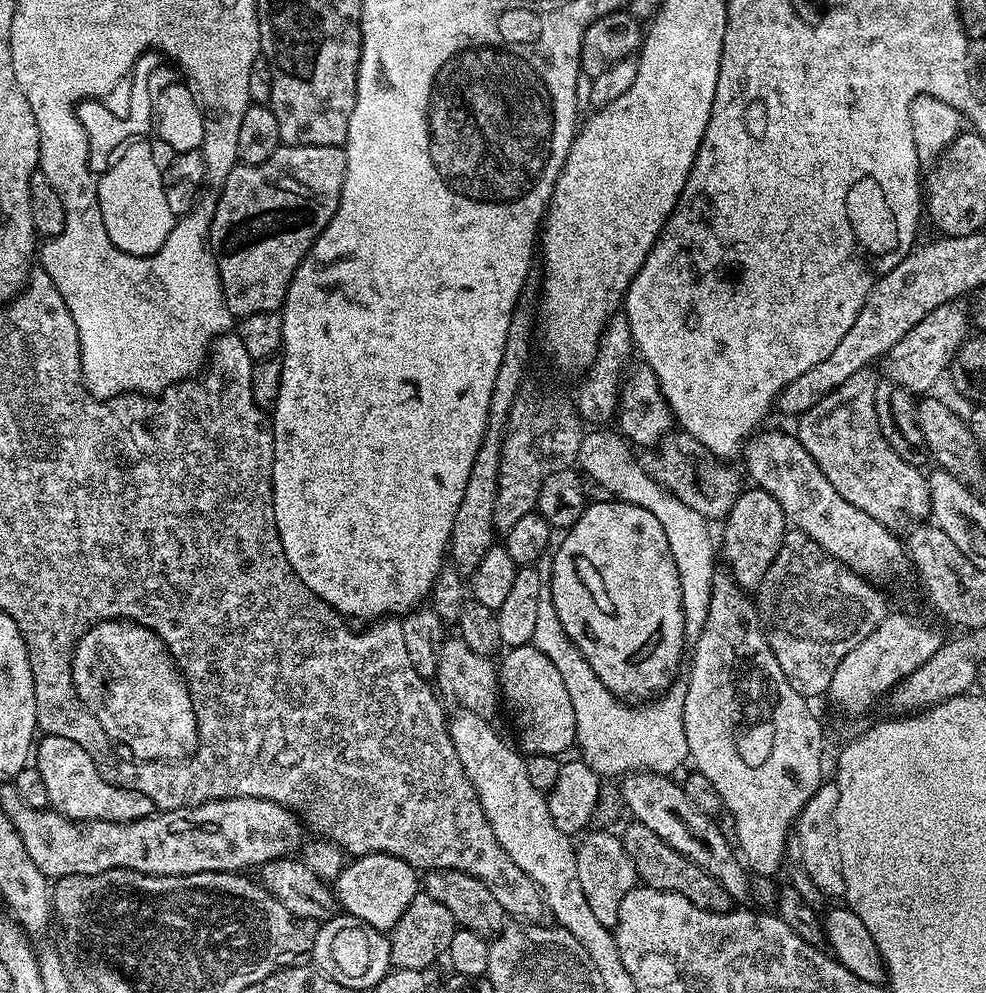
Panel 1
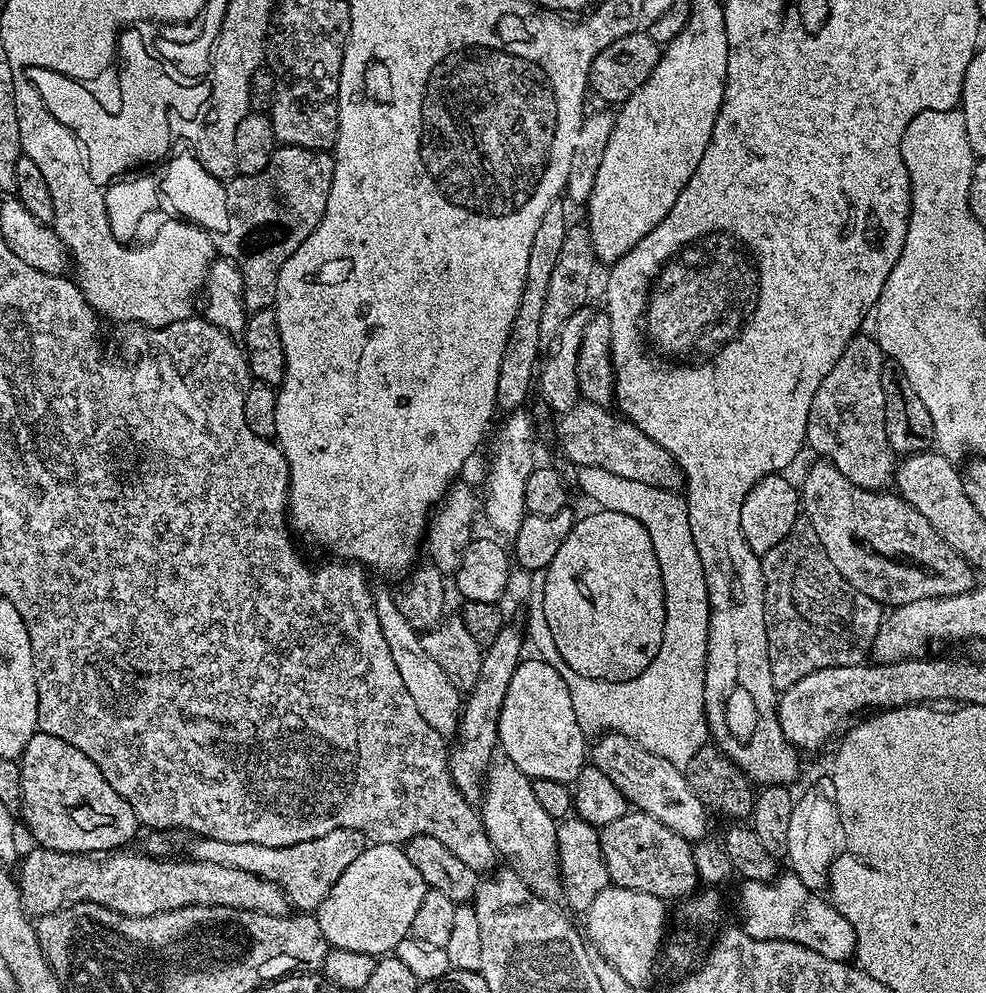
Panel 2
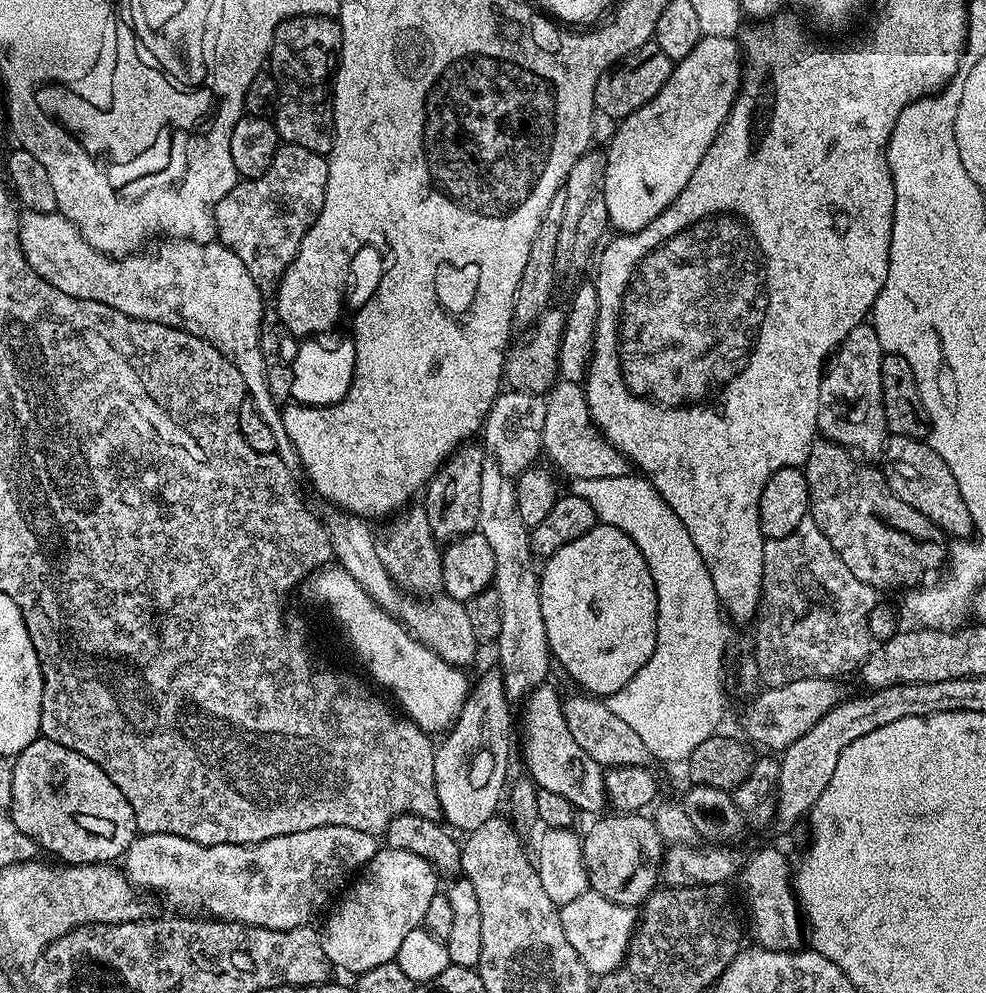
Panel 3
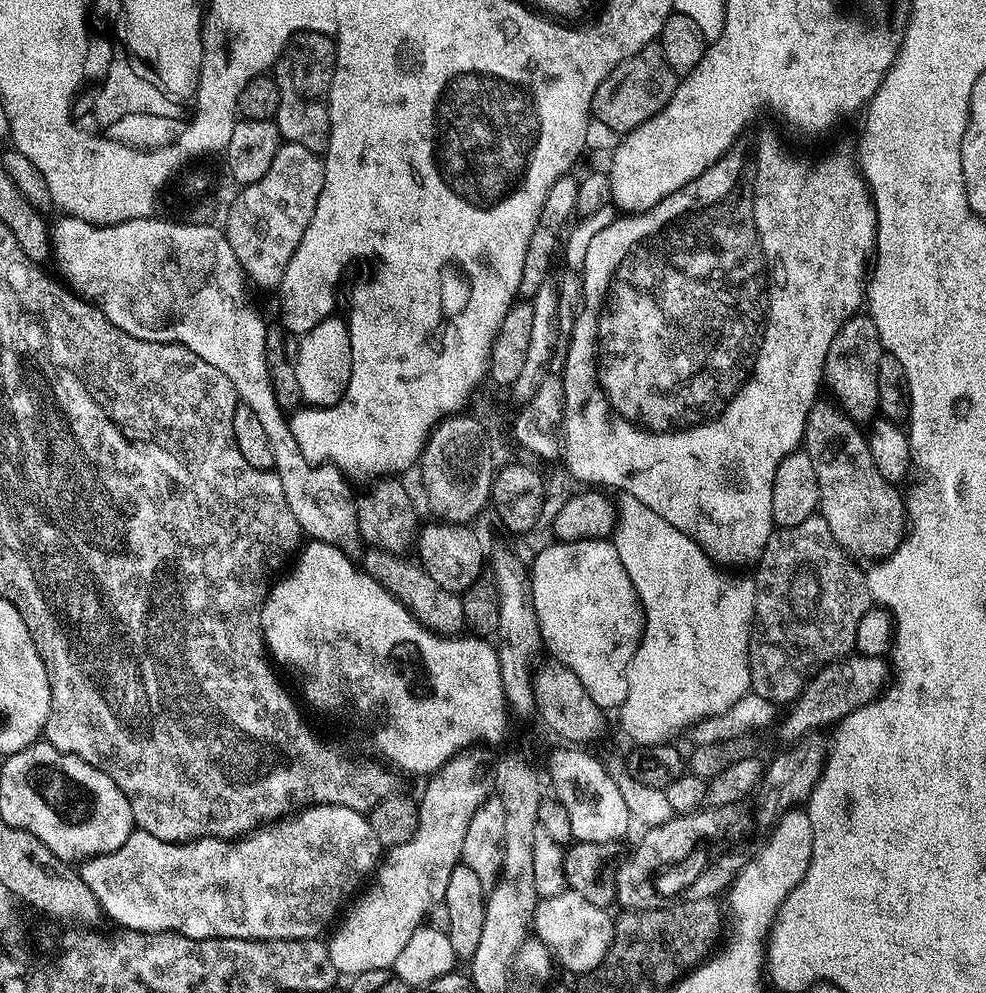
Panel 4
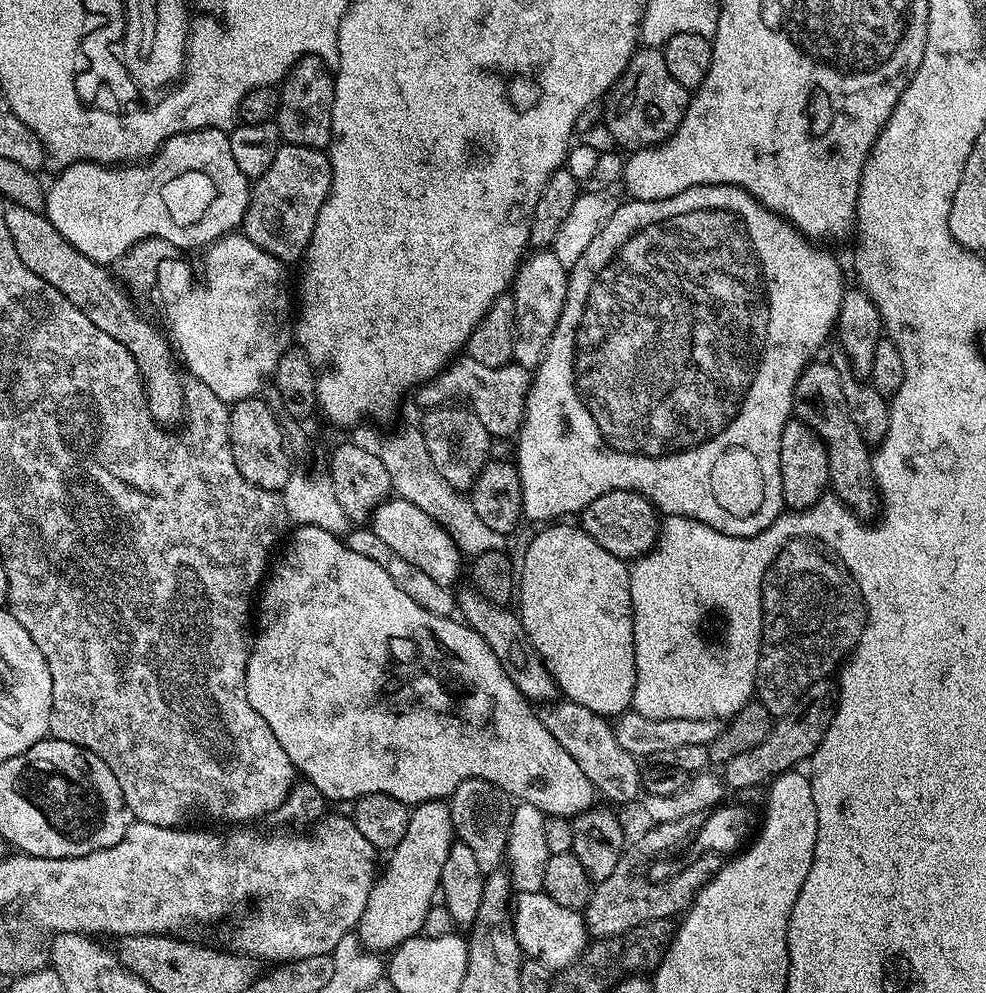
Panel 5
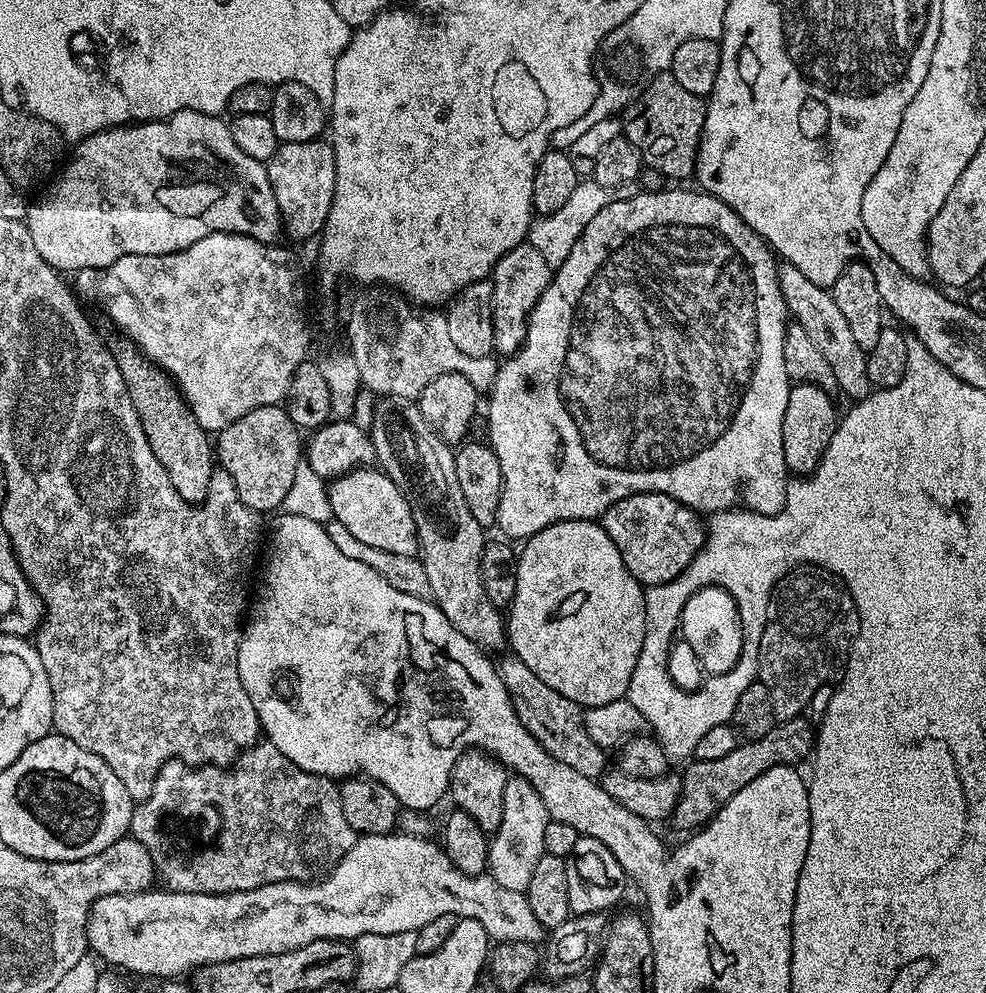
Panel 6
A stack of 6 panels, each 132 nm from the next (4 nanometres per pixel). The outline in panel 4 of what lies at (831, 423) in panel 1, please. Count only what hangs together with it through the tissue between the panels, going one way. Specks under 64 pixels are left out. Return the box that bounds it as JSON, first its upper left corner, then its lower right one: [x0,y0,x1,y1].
[823,314,885,422]

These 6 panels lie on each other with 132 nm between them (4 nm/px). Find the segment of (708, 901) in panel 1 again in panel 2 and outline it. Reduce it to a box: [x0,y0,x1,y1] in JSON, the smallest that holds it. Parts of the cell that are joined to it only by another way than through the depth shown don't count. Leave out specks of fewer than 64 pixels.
[599,810,701,902]

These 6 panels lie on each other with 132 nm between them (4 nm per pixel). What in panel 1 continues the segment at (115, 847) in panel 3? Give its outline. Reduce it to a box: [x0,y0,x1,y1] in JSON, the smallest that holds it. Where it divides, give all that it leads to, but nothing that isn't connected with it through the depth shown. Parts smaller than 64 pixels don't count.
[34,735,154,824]

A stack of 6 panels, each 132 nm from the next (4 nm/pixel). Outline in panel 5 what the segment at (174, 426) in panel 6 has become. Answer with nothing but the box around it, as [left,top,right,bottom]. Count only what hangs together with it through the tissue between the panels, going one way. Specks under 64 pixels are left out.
[2,203,185,426]

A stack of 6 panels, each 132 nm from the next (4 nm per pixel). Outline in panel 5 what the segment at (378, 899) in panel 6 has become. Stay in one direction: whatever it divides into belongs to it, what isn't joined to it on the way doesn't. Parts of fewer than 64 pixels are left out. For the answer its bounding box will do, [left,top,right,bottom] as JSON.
[510,890,590,970]

